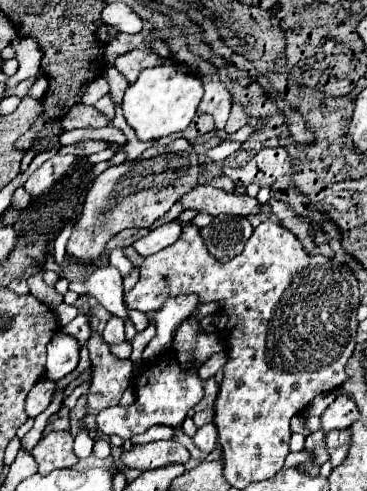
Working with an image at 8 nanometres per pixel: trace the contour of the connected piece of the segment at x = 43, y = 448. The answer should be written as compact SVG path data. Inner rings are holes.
M49 432L37 442L31 454L39 464L41 474L47 474L57 468L73 468L79 462L79 458L73 454L71 432Z

